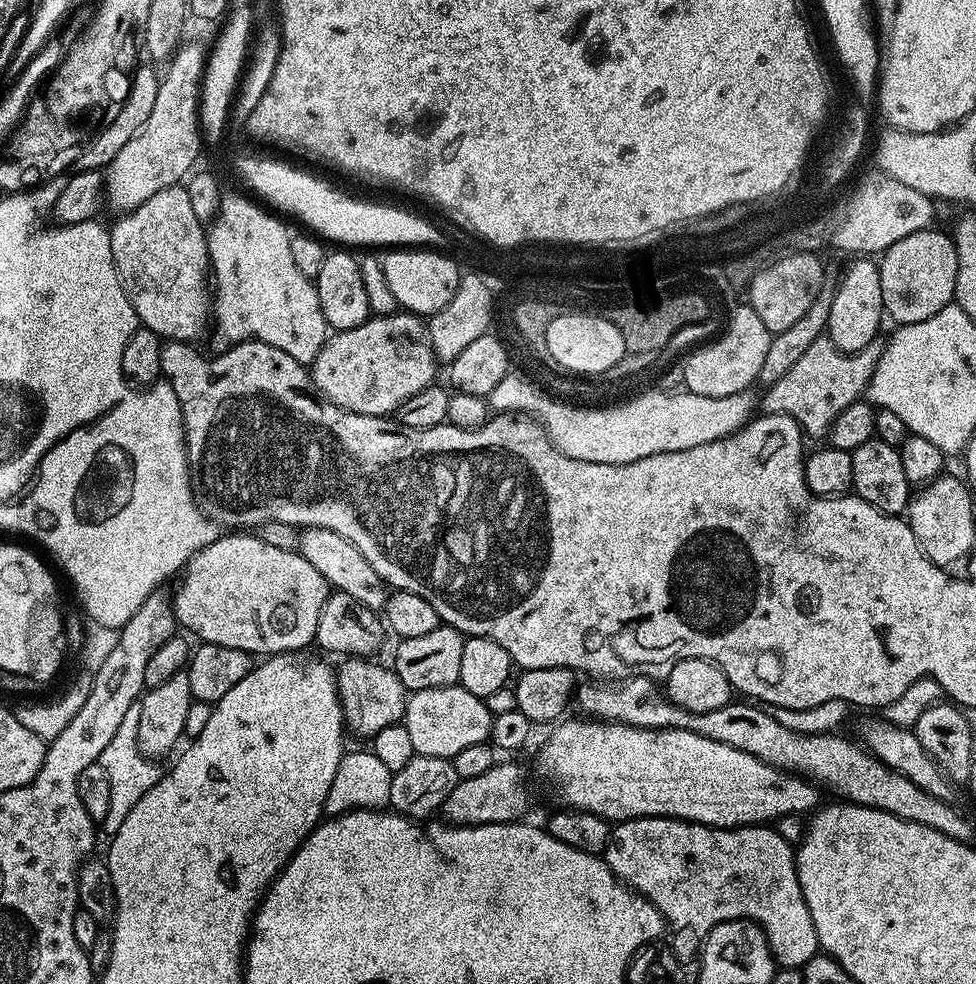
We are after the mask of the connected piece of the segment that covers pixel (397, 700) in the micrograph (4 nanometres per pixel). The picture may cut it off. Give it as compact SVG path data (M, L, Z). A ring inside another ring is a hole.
M348 658L341 668L335 669L336 689L340 692L340 704L344 708L344 723L349 733L357 732L360 736L371 738L378 730L386 730L386 726L399 724L404 718L406 690L391 667L383 668L380 664L372 664L368 658Z

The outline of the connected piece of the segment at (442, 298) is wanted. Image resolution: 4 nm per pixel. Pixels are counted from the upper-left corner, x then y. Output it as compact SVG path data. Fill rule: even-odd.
M388 250L383 253L382 263L386 270L386 282L394 294L397 305L403 311L427 318L442 310L442 306L446 306L446 302L454 298L454 290L458 290L462 271L452 260L451 255L443 256L442 252L440 250Z

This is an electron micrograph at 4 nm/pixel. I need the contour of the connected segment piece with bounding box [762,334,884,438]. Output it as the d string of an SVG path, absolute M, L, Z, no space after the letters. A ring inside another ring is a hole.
M827 334L819 336L815 342L798 358L798 363L778 378L762 396L762 408L764 412L777 412L786 414L800 423L803 435L827 437L832 428L834 418L846 410L858 399L867 393L868 383L874 374L874 368L878 366L878 360L882 358L884 344L879 339L870 342L857 352L843 352L834 346L834 342Z

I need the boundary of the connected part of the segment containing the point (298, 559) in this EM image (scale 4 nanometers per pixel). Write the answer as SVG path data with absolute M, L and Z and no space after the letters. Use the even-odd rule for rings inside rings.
M220 534L210 546L206 546L198 554L194 554L191 560L184 565L182 569L182 577L184 581L176 588L176 593L171 593L172 612L176 615L177 625L181 629L189 628L199 639L205 644L217 644L218 646L234 646L238 650L246 650L251 652L253 657L267 658L276 656L280 652L299 652L309 647L316 638L318 630L318 614L322 614L322 606L326 602L326 598L330 595L330 585L326 582L326 578L322 578L322 574L318 574L318 570L314 570L314 566L310 566L310 562L306 562L306 558L300 555L299 551L291 552L290 550L278 550L278 546L270 546L270 542L266 542L263 538L256 534Z

